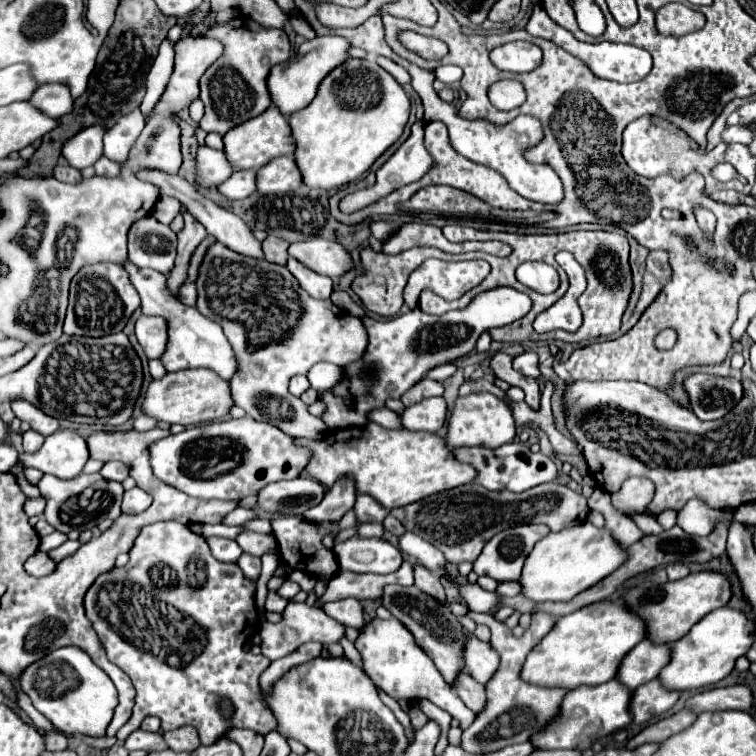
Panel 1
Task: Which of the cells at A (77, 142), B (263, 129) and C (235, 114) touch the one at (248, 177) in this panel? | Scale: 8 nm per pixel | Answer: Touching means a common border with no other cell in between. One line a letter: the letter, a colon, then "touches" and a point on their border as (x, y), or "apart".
A: apart
B: touches (246, 169)
C: apart

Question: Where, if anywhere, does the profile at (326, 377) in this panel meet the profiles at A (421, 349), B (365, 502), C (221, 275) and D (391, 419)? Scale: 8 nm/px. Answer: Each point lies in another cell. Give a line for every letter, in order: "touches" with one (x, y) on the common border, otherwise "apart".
A: touches (336, 383)
B: apart
C: touches (323, 361)
D: apart

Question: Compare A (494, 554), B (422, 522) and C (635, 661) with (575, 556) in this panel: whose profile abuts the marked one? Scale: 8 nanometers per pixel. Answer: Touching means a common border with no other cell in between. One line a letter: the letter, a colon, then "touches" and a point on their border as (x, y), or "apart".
A: touches (528, 553)
B: touches (568, 528)
C: apart

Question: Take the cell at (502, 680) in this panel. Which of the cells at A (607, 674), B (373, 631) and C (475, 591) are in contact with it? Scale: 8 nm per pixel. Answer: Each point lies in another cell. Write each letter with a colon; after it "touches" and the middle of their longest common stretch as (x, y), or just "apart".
A: touches (525, 658)
B: touches (470, 723)
C: touches (478, 611)

